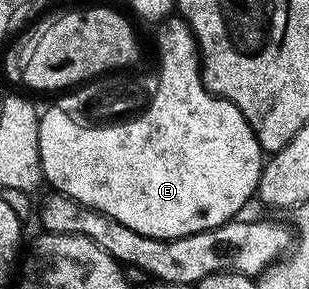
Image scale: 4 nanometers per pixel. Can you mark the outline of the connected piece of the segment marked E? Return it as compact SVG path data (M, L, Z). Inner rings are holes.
M168 18L158 25L153 48L163 48L163 88L159 88L159 96L155 96L155 108L139 124L127 124L127 128L107 128L107 132L87 132L84 128L75 128L63 112L50 112L47 107L42 109L39 118L39 162L42 168L42 179L56 192L64 192L69 198L73 198L78 204L84 204L87 208L93 208L96 212L103 213L110 220L121 222L121 226L129 226L129 230L137 230L137 234L157 238L158 240L176 240L189 234L204 232L210 228L216 228L222 224L236 219L239 212L256 195L259 187L259 176L263 172L265 153L259 147L257 138L249 126L247 119L221 96L215 96L207 91L201 75L201 61L199 58L199 44L195 41L195 35L186 20L182 18Z

